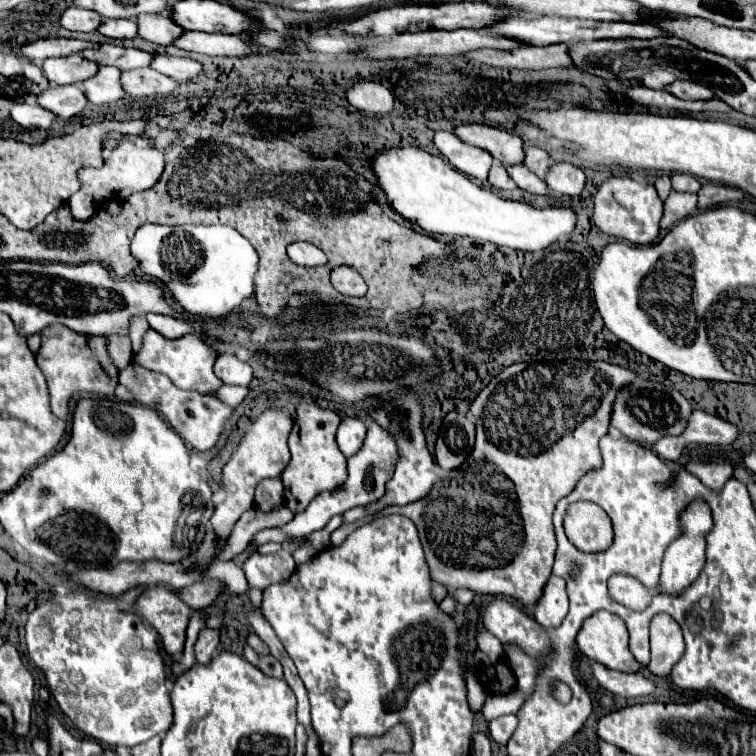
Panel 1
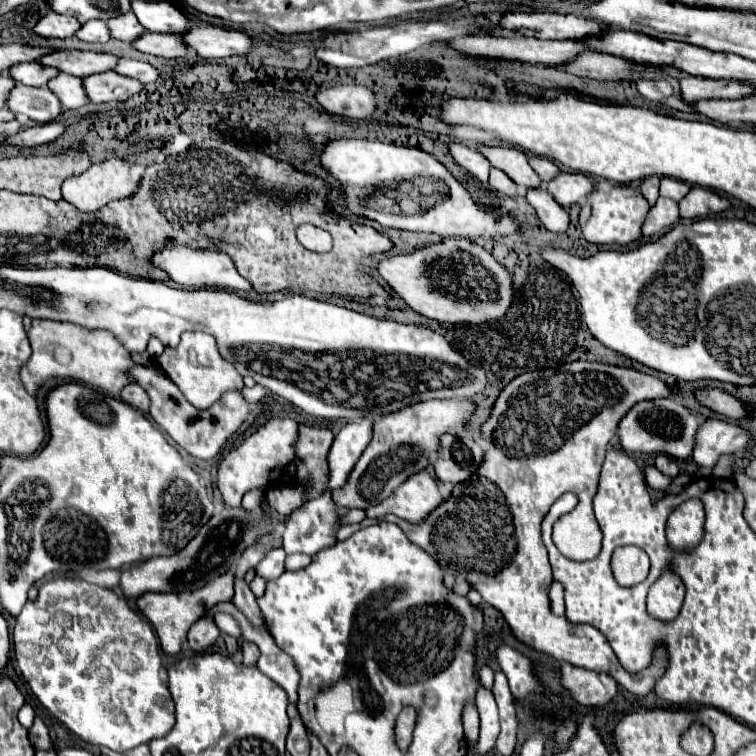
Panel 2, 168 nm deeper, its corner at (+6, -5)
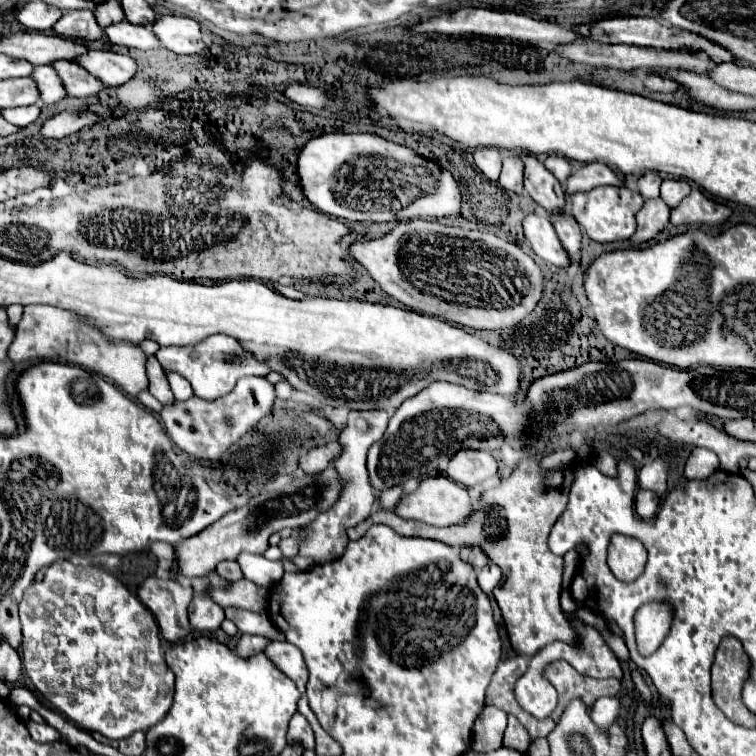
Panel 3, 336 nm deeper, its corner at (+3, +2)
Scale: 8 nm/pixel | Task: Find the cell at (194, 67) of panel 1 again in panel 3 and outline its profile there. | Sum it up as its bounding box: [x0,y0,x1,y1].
[73,49,137,87]

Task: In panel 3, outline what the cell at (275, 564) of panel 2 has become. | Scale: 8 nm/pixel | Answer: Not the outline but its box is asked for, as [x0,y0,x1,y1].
[279,533,297,557]

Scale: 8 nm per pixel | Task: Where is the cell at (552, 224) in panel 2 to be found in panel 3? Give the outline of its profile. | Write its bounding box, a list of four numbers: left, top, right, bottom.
[551,213,581,259]

